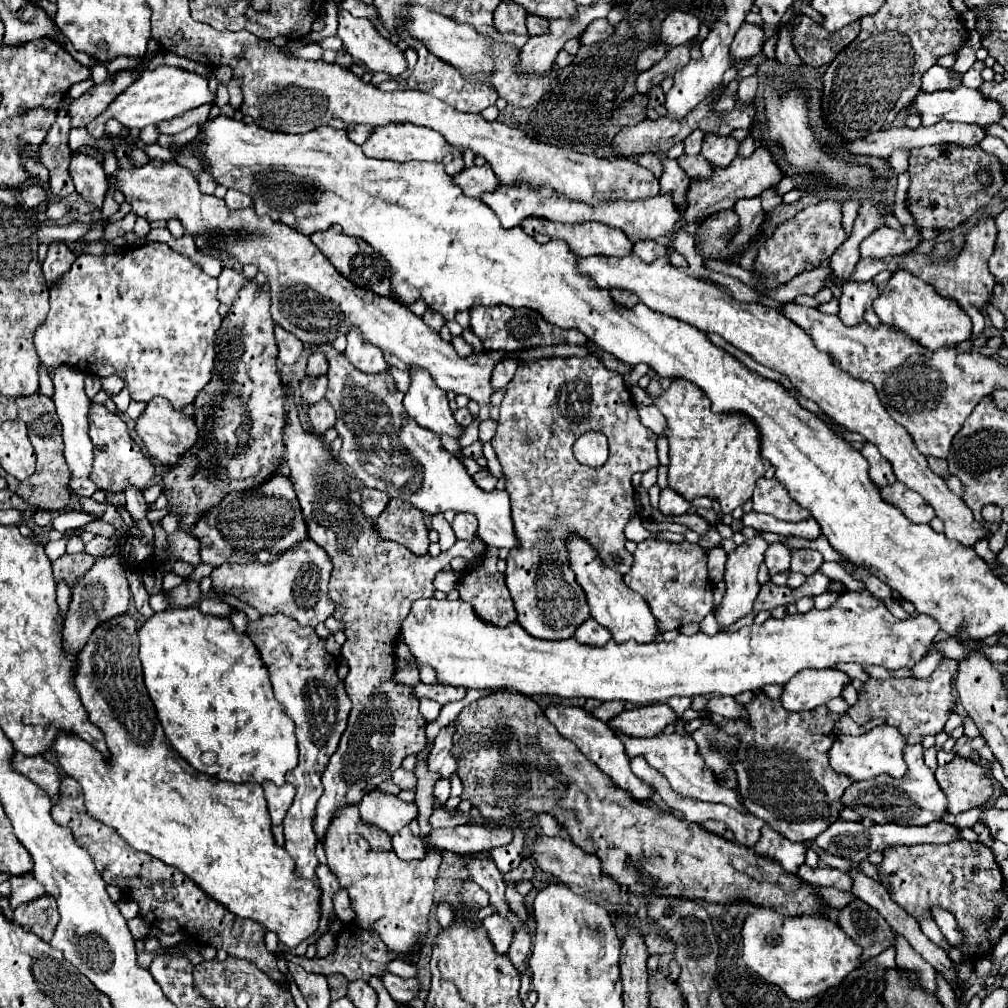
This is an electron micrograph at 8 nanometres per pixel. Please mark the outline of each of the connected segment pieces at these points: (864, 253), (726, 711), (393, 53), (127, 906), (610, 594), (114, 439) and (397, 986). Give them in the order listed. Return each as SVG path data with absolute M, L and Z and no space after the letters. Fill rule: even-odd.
M879 227L867 239L863 239L863 243L861 243L861 257L865 259L865 257L905 255L913 247L917 247L919 243L921 243L919 237L909 241L909 239L905 239L903 231L895 231L895 229L889 229L889 227Z
M711 697L707 703L707 711L725 719L745 719L745 705L729 697Z
M341 9L337 35L343 39L343 47L351 57L355 61L363 61L371 71L385 71L391 77L397 77L407 69L403 51L383 39L369 19L357 19L349 11Z
M123 897L117 903L117 905L121 914L125 917L126 920L130 920L138 916L139 907L132 899Z
M573 537L567 547L571 569L575 571L579 585L585 589L591 617L611 631L613 641L625 643L629 639L635 639L637 643L651 643L655 639L661 639L661 631L657 627L657 621L653 619L653 613L649 611L649 605L641 595L637 595L623 583L621 573L611 567L605 567L605 563L597 557L595 549L579 537Z
M93 401L89 407L89 437L95 447L95 463L93 463L91 481L95 481L99 489L117 493L117 491L123 491L127 483L139 489L149 487L149 481L153 477L153 465L149 457L145 457L141 447L133 443L125 421L119 415L113 415L111 411L107 411L105 405L93 403Z
M391 973L381 977L381 983L389 991L389 995L399 1003L409 1003L419 991L417 979L401 979L401 977L391 975Z

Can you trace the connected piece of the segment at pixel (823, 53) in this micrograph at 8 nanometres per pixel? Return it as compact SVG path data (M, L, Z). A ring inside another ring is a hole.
M803 15L803 17L799 17L799 23L795 19L793 47L805 65L821 67L821 65L831 63L831 59L843 47L847 47L857 35L859 35L859 23L857 21L843 27L837 33L827 33L811 17Z

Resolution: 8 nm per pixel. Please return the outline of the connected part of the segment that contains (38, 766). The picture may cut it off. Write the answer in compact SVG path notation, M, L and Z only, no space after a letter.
M13 753L11 767L17 773L25 775L29 781L37 783L37 787L45 789L53 803L59 799L59 773L57 773L57 767L51 761L47 761L43 755L25 757L21 753Z

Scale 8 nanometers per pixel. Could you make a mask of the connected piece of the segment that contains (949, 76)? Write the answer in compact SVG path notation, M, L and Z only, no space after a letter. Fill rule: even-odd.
M933 65L925 75L923 75L923 91L941 91L941 89L957 89L961 85L961 73Z

